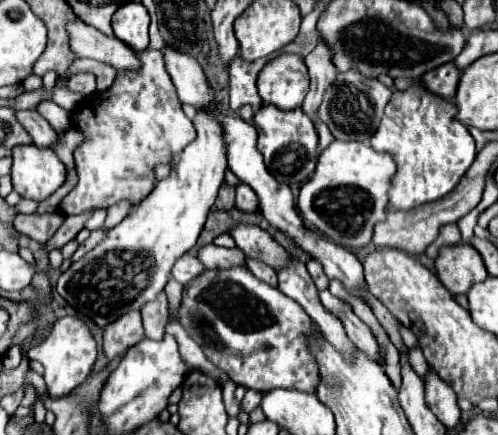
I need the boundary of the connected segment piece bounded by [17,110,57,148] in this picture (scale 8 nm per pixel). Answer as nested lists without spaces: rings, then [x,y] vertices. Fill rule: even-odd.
[[[27,110],[27,112],[19,112],[17,120],[25,126],[25,130],[31,134],[33,144],[39,148],[51,148],[53,142],[57,140],[57,132],[53,130],[53,126],[37,112],[37,110]]]

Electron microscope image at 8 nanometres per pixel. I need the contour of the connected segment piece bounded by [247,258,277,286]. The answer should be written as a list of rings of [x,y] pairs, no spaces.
[[[247,258],[247,268],[255,274],[255,278],[259,278],[261,282],[267,282],[271,286],[277,286],[277,274],[273,268],[269,268],[267,264],[259,262],[259,260],[251,260]]]

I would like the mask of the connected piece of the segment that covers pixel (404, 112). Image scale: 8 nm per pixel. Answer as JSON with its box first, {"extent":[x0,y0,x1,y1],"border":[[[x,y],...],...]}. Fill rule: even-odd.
{"extent":[371,78,477,210],"border":[[[415,78],[413,84],[407,90],[395,90],[391,96],[391,102],[385,106],[383,120],[377,128],[377,132],[371,136],[371,146],[377,152],[387,152],[395,158],[397,162],[397,174],[393,178],[393,188],[389,192],[389,204],[395,210],[411,210],[415,206],[421,206],[431,200],[439,200],[445,194],[449,194],[467,168],[473,164],[477,150],[475,150],[475,140],[469,134],[469,130],[455,120],[455,104],[447,102],[445,98],[435,98],[429,90],[423,90],[421,78]]]}

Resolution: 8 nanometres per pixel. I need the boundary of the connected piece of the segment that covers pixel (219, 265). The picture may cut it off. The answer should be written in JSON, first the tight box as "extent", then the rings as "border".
{"extent":[197,244,245,270],"border":[[[207,244],[199,250],[197,258],[207,268],[217,268],[217,270],[225,270],[227,266],[245,266],[245,254],[239,248],[223,248]]]}

